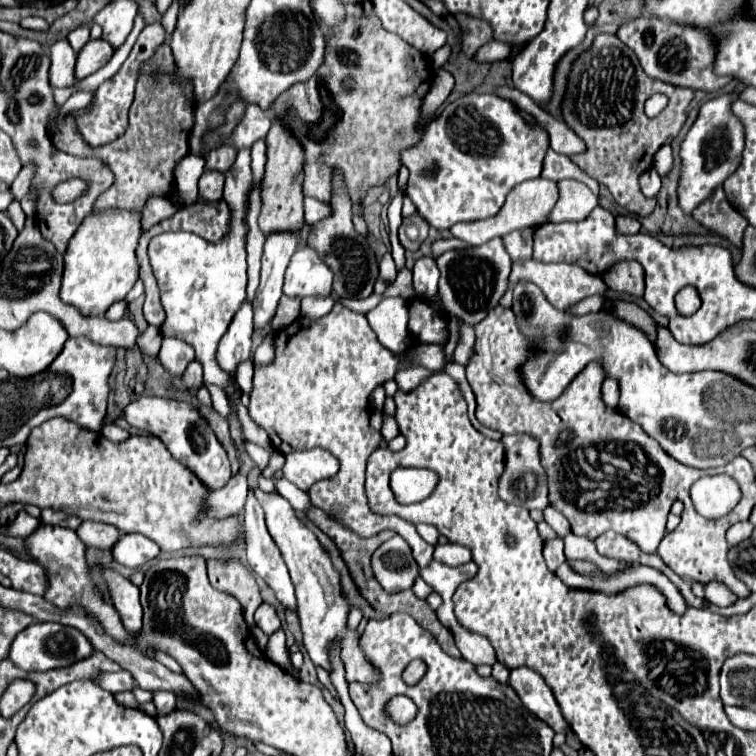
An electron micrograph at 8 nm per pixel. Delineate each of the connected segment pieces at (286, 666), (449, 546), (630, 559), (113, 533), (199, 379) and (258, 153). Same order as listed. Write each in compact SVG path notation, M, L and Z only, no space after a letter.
M277 631L277 633L273 633L273 635L269 637L269 643L267 643L265 653L267 653L267 657L269 657L275 665L283 667L283 671L287 671L287 673L291 673L293 677L297 677L297 675L295 675L297 669L291 665L291 657L289 657L289 649L287 649L287 645L285 645L285 633L283 633L283 631Z
M445 543L445 545L437 545L433 559L445 563L445 565L463 565L471 561L471 551L463 545L457 543Z
M613 531L599 535L595 539L595 545L601 555L623 561L623 563L637 563L641 557L641 549L635 543L623 539L623 535L617 535Z
M83 521L81 527L77 529L77 535L87 547L97 547L97 549L111 549L115 541L121 537L121 533L113 525L95 521Z
M193 359L182 375L183 383L188 388L199 389L203 387L203 367L197 359Z
M261 139L251 147L251 169L253 169L251 189L255 189L263 179L263 167L265 167L265 141Z

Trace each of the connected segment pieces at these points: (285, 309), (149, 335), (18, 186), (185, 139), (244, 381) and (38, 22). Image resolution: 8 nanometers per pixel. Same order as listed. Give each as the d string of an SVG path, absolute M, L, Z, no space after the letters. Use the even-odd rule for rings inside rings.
M281 297L279 301L279 307L277 307L277 313L271 321L271 327L275 331L281 331L283 327L289 327L295 319L299 319L301 311L299 311L299 299L291 299L291 297Z
M147 327L141 337L137 339L137 347L141 351L141 355L147 355L147 357L157 357L159 353L159 347L161 347L161 331L159 327Z
M25 165L23 169L21 169L21 173L17 175L17 179L15 179L15 183L11 185L11 191L13 191L13 195L15 195L15 199L17 201L21 201L27 193L29 193L29 183L31 183L31 179L33 179L33 165Z
M161 43L151 59L147 59L139 71L135 87L135 103L131 105L129 127L125 135L103 147L91 147L83 143L83 137L75 129L75 117L63 115L57 123L53 145L77 157L97 157L115 175L115 183L99 195L93 211L103 209L127 209L141 211L149 197L167 197L175 189L175 167L189 155L189 131L195 125L195 95L191 79L183 79L177 73L171 47Z
M247 359L247 361L239 363L235 369L235 381L243 393L251 391L251 379L253 379L253 363L251 363L251 359Z
M33 15L33 17L25 17L25 19L21 19L21 23L19 23L21 27L26 29L31 29L35 31L47 31L49 28L49 24L47 21L43 19L43 17L37 17L37 15Z

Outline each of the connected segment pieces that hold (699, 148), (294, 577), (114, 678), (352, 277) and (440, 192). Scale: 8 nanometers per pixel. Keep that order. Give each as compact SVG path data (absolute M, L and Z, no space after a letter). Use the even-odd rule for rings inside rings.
M719 95L701 105L697 119L691 125L679 149L681 175L677 185L677 199L685 215L691 215L701 201L709 199L711 193L715 193L715 189L739 167L741 151L743 151L743 127L739 119L731 115L729 95Z
M259 487L251 489L255 499L261 503L263 511L265 511L265 521L267 521L267 529L273 537L273 541L277 543L283 561L289 569L291 581L295 585L295 597L297 597L297 615L301 621L301 631L303 631L303 643L305 649L309 653L309 657L313 659L315 665L321 665L329 671L329 657L327 657L327 645L333 639L341 639L341 657L345 663L345 671L347 671L347 681L363 681L363 683L373 683L377 681L379 673L371 667L371 663L367 659L363 659L363 651L359 647L359 639L357 633L347 633L345 631L345 621L347 621L347 603L341 597L339 591L339 575L335 573L329 555L323 551L323 547L319 545L317 537L295 517L293 507L289 505L287 499L279 497L279 495L271 495L271 493L263 493Z
M119 671L119 673L97 673L91 677L91 683L103 687L105 691L117 693L117 691L131 691L135 687L133 675L129 671Z
M339 169L333 171L333 193L331 193L329 205L331 205L331 215L311 225L307 245L315 247L315 251L319 251L319 257L325 259L325 263L335 273L333 291L337 293L337 297L365 299L373 293L373 285L377 281L377 259L373 255L371 245L367 241L363 245L363 237L359 237L359 233L353 227L353 221L351 221L353 203L351 203L351 197L347 195L347 185Z
M469 93L449 103L437 119L433 119L421 141L409 149L401 151L401 161L411 171L407 183L407 195L413 201L417 213L435 229L449 229L459 221L475 221L481 217L493 217L505 203L505 195L509 189L525 179L535 179L541 175L543 157L549 149L549 133L539 123L527 123L521 113L517 113L517 105L509 99L489 95ZM431 165L439 167L435 177L425 177L423 171Z

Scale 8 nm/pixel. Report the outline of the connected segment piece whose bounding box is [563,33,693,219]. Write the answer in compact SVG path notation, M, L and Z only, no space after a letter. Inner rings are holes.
M599 33L595 37L593 47L575 61L573 71L569 75L569 87L567 87L567 93L565 93L565 99L563 99L565 123L587 143L587 151L583 155L573 155L571 159L589 177L593 177L595 181L605 185L611 191L613 199L621 207L625 207L629 213L633 213L639 219L647 217L647 215L653 213L655 201L643 197L643 193L639 191L639 181L637 179L647 167L653 167L653 155L657 153L657 149L663 143L667 143L667 137L673 139L679 133L679 129L683 127L683 123L687 119L685 109L691 103L691 99L693 99L693 91L691 89L675 87L675 85L669 85L669 83L663 83L663 81L647 77L645 71L641 69L639 61L637 61L637 57L635 57L635 53L629 47L625 47L625 43L621 43L617 35ZM653 93L665 93L669 97L669 105L657 117L649 119L643 113L643 103Z

